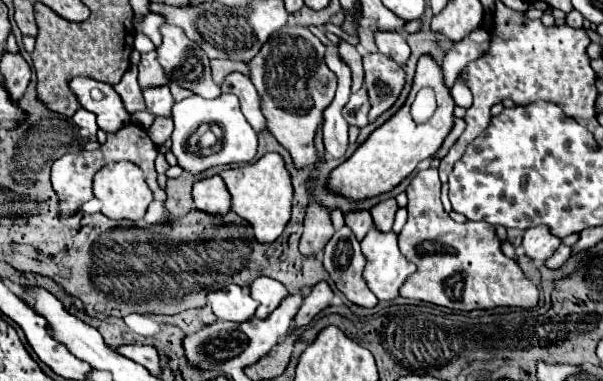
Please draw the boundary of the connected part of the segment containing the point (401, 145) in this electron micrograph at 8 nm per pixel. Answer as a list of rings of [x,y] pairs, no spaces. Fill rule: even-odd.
[[[423,54],[417,62],[417,72],[415,72],[413,86],[411,86],[411,92],[409,92],[405,104],[383,126],[373,130],[371,136],[355,150],[355,154],[351,158],[347,158],[341,166],[337,166],[331,172],[329,186],[333,190],[341,190],[345,196],[349,196],[353,200],[389,192],[405,176],[409,176],[421,160],[431,158],[441,148],[443,140],[447,138],[447,134],[453,128],[453,120],[455,120],[453,110],[455,110],[455,100],[451,96],[451,90],[445,86],[441,66],[429,54]],[[423,86],[435,88],[437,110],[425,124],[417,124],[417,122],[413,122],[413,118],[409,114],[409,106],[411,106],[415,94],[419,92],[419,88],[423,88]]]

